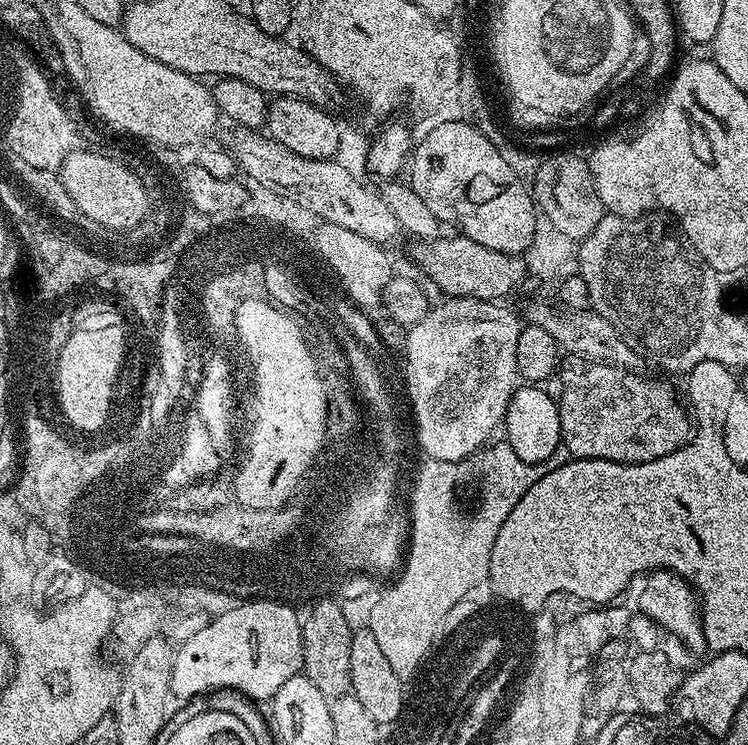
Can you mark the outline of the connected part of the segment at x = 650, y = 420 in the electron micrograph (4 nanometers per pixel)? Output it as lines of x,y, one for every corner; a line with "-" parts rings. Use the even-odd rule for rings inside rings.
579,358
569,359
569,364
565,363
559,369
558,381
560,380
560,396
558,392
558,403
560,406
560,438
563,447
568,447
568,456
578,460
609,460
619,464
641,464
662,458
674,450
678,450
686,443
690,436
690,416
685,405
674,400
670,389
664,384
659,384
656,380
643,380
643,375
629,372
627,368
616,368
613,364
598,364

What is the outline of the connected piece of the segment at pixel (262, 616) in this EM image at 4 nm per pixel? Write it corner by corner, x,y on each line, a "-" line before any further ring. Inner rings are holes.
250,600
247,603
237,603
228,613
214,618
205,629
198,631
198,634
183,643
184,653
179,656
176,669
177,690
196,690
200,694
235,690
253,701
268,702
278,689
286,686
288,677
293,675
294,670
304,665
291,615
283,608
275,608
271,602
259,604

